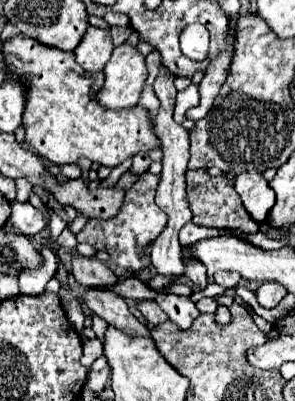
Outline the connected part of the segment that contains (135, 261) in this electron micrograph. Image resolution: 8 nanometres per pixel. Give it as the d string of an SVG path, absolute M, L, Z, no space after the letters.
M145 173L143 177L139 177L137 183L133 183L133 189L127 191L127 199L125 199L119 215L109 221L95 221L95 219L87 221L87 225L77 235L77 241L89 243L95 249L109 251L111 261L115 261L117 265L121 265L125 269L133 269L133 271L153 269L153 265L149 265L149 259L145 255L145 247L161 235L161 231L165 229L165 221L167 221L165 213L155 205L157 183L159 183L159 177L153 173Z

